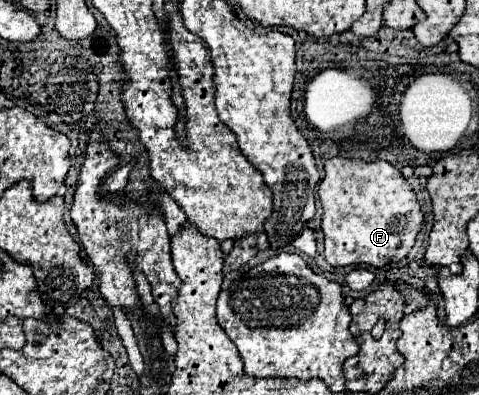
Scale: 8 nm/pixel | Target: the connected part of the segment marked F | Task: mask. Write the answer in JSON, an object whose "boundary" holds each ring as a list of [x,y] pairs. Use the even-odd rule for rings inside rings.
{"boundary":[[[339,156],[329,158],[317,194],[323,206],[321,230],[325,234],[325,260],[331,266],[367,264],[383,268],[397,264],[413,248],[423,224],[423,212],[413,188],[387,160],[363,162]]]}

